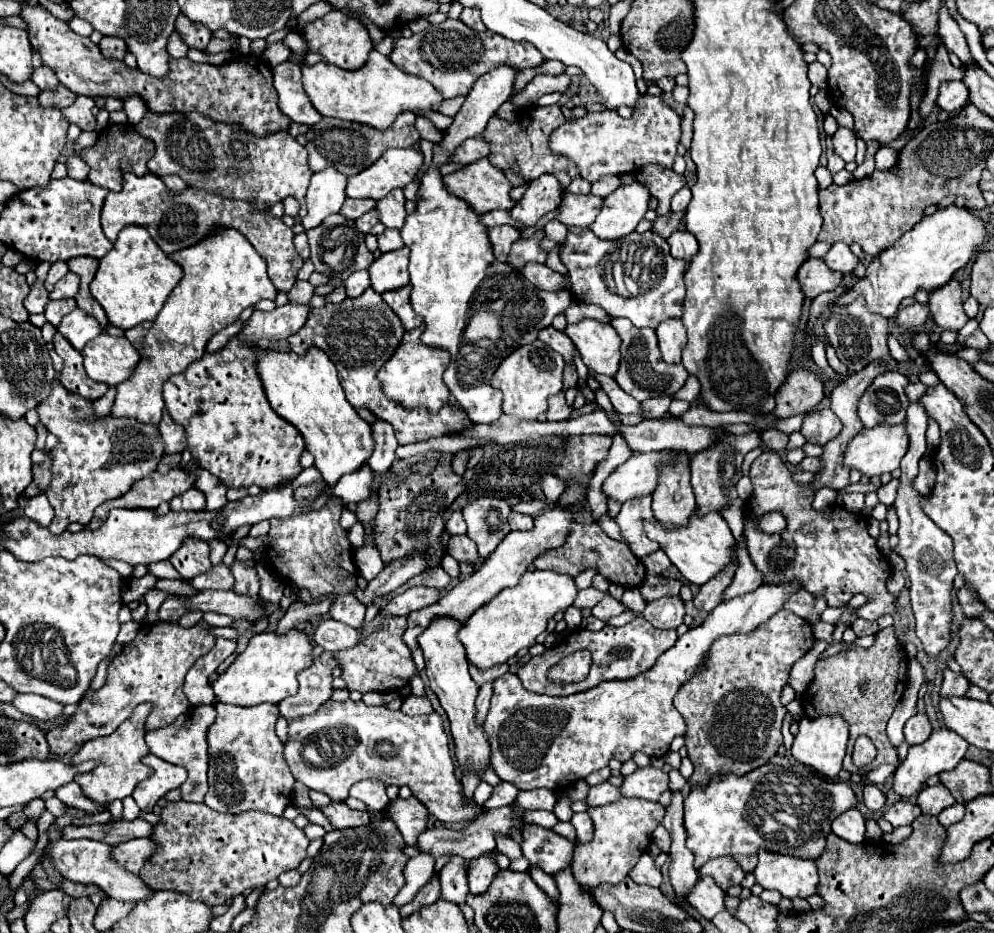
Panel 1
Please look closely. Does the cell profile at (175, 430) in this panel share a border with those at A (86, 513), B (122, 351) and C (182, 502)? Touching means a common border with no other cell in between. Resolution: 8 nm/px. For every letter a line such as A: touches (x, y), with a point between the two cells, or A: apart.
A: touches (161, 437)
B: apart
C: apart

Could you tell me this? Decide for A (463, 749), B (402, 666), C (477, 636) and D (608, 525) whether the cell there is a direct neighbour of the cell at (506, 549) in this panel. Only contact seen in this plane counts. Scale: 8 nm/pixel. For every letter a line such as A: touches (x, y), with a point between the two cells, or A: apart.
A: touches (431, 620)
B: touches (403, 634)
C: touches (495, 595)
D: apart

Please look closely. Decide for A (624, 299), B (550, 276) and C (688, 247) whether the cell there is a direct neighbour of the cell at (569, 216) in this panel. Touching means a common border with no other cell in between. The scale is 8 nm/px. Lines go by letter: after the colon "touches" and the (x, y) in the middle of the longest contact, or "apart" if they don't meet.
A: touches (578, 226)
B: apart
C: apart

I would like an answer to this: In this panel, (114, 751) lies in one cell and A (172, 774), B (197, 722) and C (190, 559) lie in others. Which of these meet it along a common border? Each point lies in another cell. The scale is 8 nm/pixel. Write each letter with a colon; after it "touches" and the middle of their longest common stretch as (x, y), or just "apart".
A: touches (146, 777)
B: touches (146, 743)
C: apart

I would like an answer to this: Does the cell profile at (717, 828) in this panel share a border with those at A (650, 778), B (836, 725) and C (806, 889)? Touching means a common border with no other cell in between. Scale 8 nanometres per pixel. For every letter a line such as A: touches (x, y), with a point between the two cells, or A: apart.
A: apart
B: touches (814, 769)
C: touches (779, 853)

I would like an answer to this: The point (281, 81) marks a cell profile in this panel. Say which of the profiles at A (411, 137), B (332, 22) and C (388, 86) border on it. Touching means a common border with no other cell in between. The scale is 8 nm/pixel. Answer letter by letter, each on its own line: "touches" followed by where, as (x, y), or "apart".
A: touches (316, 123)
B: apart
C: touches (305, 92)

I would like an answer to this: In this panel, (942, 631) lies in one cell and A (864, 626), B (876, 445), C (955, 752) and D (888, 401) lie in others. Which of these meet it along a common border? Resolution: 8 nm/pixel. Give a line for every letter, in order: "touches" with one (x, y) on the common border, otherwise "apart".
A: apart
B: touches (908, 443)
C: apart
D: touches (906, 411)

